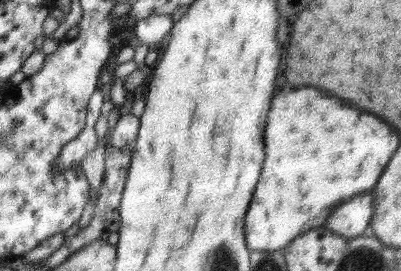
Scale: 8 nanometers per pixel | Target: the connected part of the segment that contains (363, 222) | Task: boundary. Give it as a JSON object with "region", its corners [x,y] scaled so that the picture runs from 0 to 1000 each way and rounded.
{"region":[[[930,701],[913,705],[840,768],[805,838],[888,897],[918,860],[935,779]]]}

